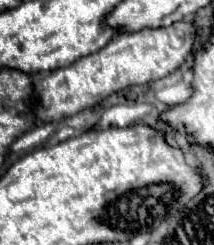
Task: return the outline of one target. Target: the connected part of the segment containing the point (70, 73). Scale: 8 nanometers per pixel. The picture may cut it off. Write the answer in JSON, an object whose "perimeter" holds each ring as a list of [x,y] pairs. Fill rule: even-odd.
{"perimeter":[[[176,22],[168,28],[144,28],[138,32],[124,32],[110,40],[102,50],[78,58],[74,64],[66,68],[58,68],[50,72],[50,76],[36,80],[38,104],[42,108],[34,108],[40,122],[60,122],[68,116],[82,112],[98,104],[100,100],[120,92],[128,86],[156,82],[172,72],[176,72],[186,58],[192,54],[192,46],[196,42],[198,28],[192,22]]]}

